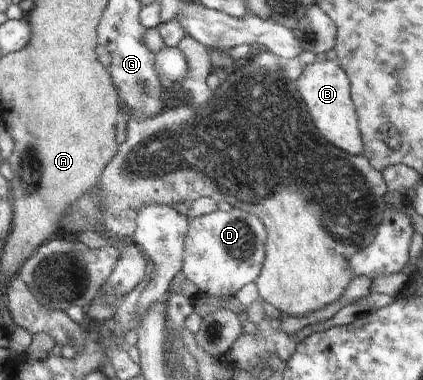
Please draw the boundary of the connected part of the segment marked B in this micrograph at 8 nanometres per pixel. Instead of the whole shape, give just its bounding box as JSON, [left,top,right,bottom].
[296,59,364,156]

